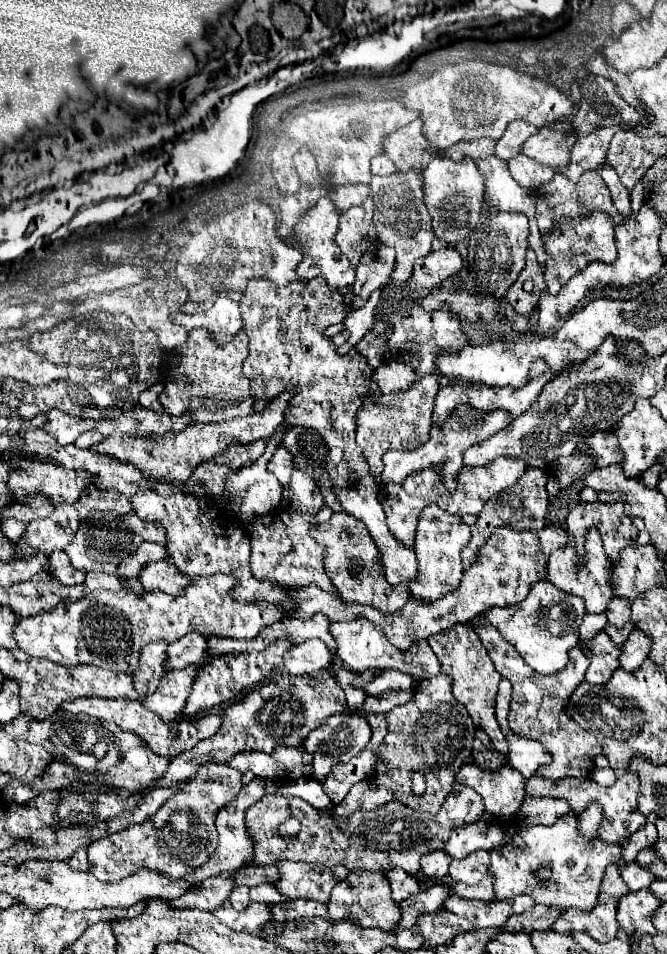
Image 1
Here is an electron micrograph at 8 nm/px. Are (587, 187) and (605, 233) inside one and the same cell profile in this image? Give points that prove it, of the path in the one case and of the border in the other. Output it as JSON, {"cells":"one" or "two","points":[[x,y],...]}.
{"cells":"two","points":[[544,238],[552,232],[552,228],[558,227],[564,218],[588,217],[594,210],[601,210],[608,214],[613,213]]}

